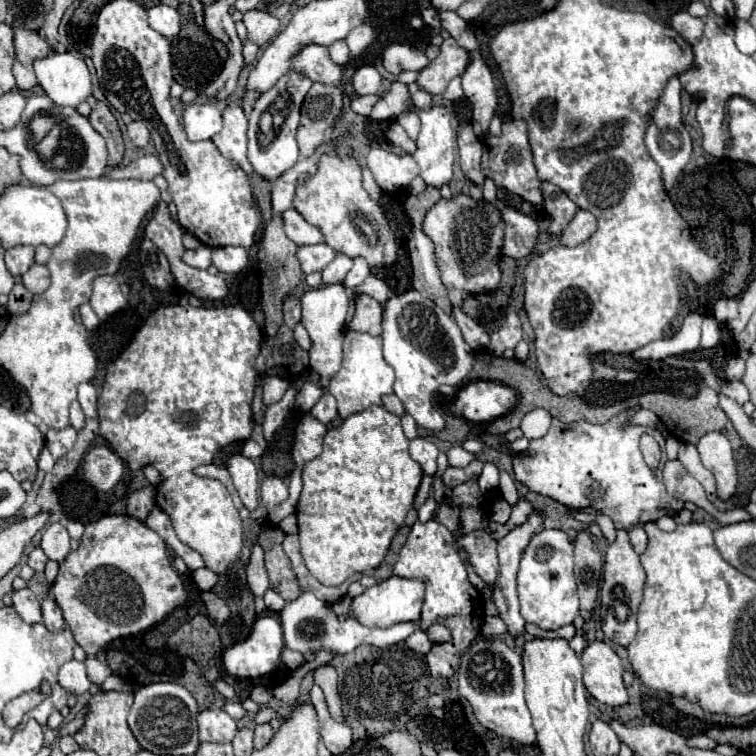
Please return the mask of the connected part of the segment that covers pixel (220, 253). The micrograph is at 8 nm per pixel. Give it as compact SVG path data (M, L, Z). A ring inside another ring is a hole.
M223 246L223 248L213 248L213 266L219 272L231 274L231 272L241 272L247 266L247 250L239 246Z

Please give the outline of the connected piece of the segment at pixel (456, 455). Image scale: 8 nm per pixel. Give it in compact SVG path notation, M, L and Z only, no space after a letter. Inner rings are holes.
M454 445L447 452L447 458L450 466L463 468L474 459L474 455L466 451L461 445Z

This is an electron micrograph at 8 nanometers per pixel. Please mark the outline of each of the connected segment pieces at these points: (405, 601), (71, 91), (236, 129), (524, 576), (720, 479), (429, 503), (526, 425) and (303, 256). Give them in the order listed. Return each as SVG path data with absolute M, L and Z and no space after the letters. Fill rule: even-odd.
M391 576L383 582L367 588L361 596L353 598L353 616L369 628L389 628L399 622L417 622L421 616L423 590L425 590L425 586L421 580L407 580L407 578Z
M49 54L35 62L35 74L45 94L57 106L77 108L91 96L91 78L83 58L65 54Z
M227 106L223 112L223 130L213 136L219 152L239 164L247 174L253 174L253 168L247 160L247 116L241 106Z
M543 528L531 536L519 564L517 594L521 602L521 616L527 622L543 630L557 630L573 622L579 614L579 598L573 578L573 542L567 532Z
M709 432L699 440L697 452L703 466L717 480L717 496L721 500L729 500L737 488L737 470L729 440L721 432Z
M433 486L430 489L429 497L426 502L418 509L418 519L425 523L432 519L434 511L438 507L437 502L434 498L434 488Z
M535 408L523 416L519 428L531 440L531 438L545 436L545 432L549 430L549 424L551 424L551 414L545 412L543 408Z
M313 244L313 246L299 246L297 260L305 274L321 272L331 260L335 258L335 250L327 244Z

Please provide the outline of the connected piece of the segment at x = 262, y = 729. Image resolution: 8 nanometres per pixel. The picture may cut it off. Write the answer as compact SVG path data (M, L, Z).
M261 724L255 728L255 750L261 750L269 744L269 740L273 738L273 730L269 724Z

